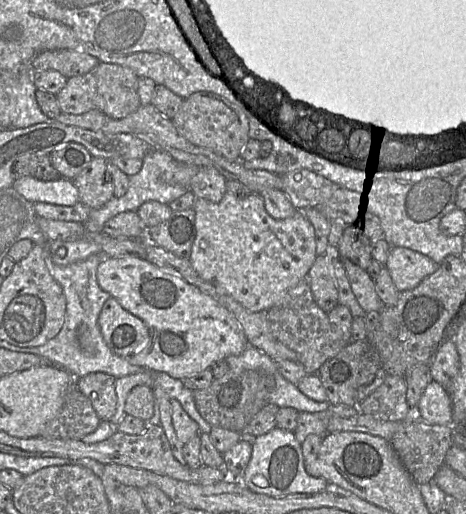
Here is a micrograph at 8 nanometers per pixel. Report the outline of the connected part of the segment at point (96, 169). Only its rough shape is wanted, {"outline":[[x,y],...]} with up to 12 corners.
{"outline":[[93,157],[72,181],[80,202],[99,208],[114,197],[107,159]]}

